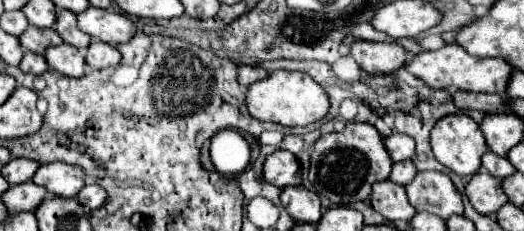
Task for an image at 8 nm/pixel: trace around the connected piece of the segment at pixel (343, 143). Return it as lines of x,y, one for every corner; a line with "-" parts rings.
348,123
340,133
322,135
310,155
308,179
318,195
328,197
336,205
366,201
372,185
386,181
392,171
392,159
384,147
384,137
370,123

